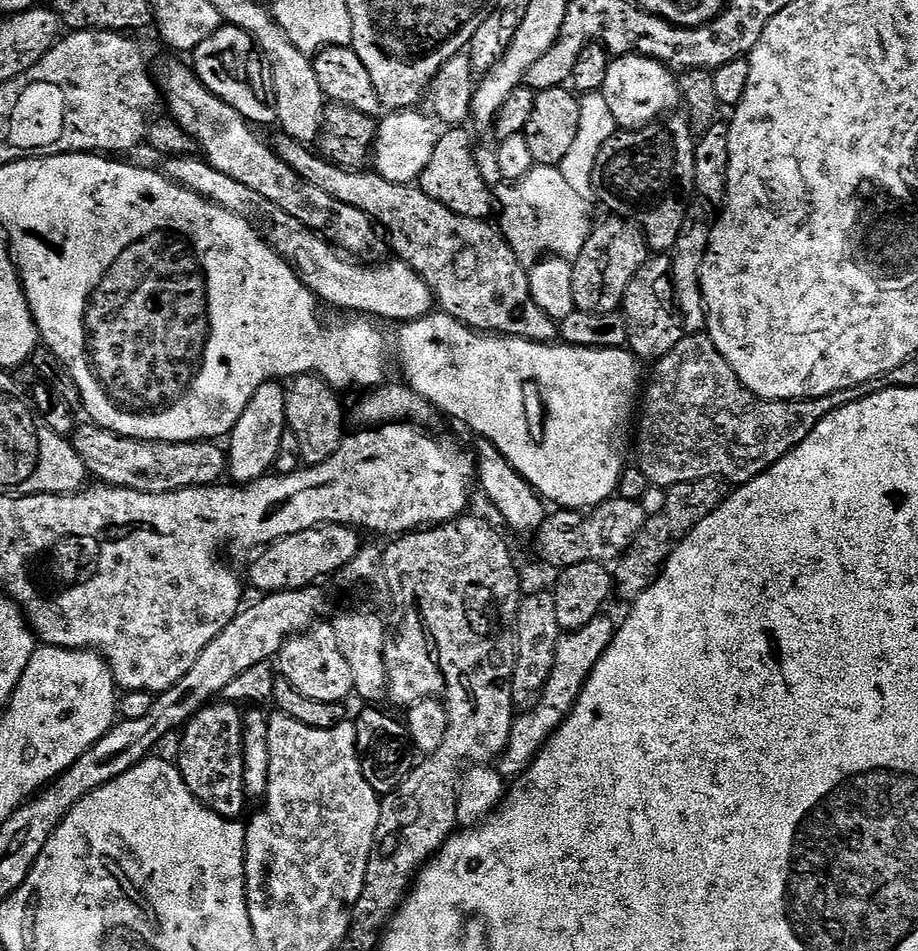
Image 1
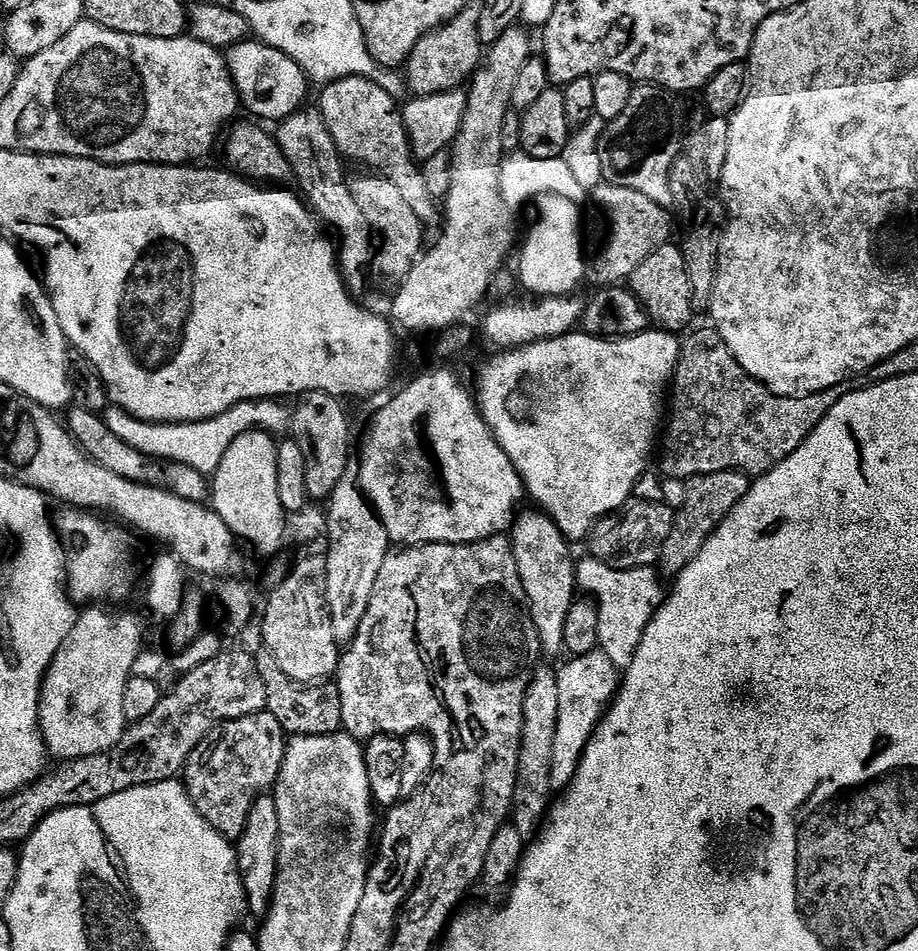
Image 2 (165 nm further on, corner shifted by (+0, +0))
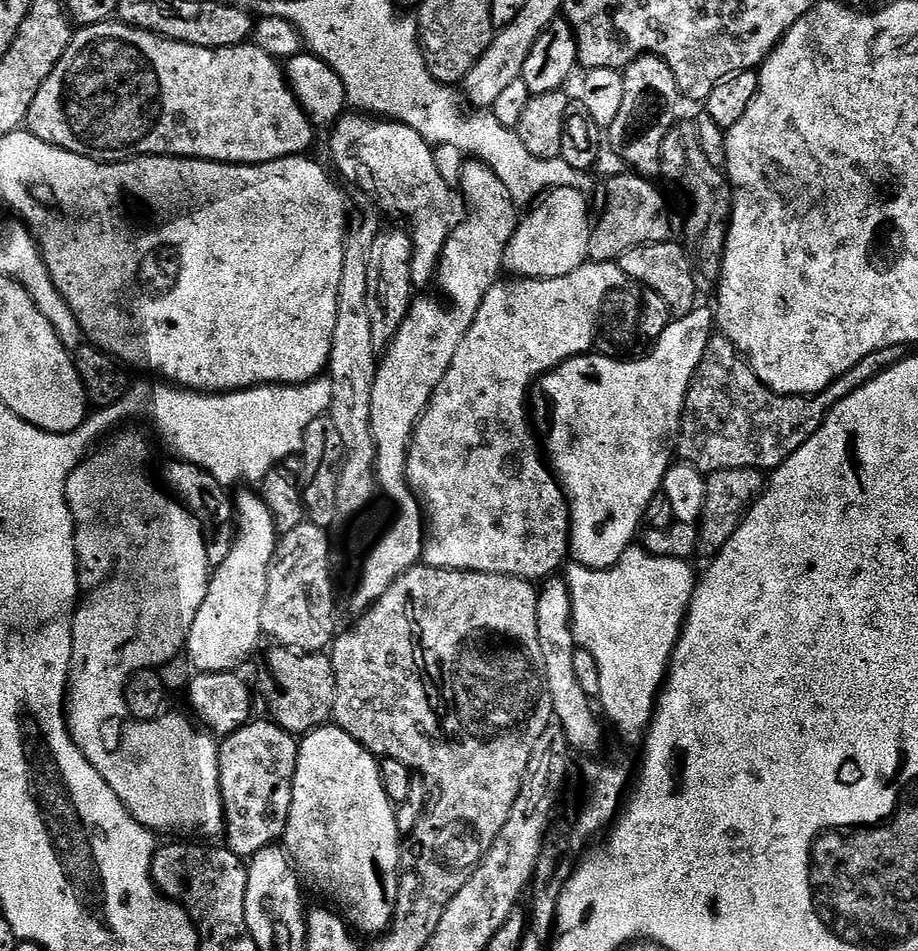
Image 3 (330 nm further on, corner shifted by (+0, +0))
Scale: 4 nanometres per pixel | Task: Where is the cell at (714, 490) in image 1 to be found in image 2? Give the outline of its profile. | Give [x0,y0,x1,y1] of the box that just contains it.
[658,470,749,578]

